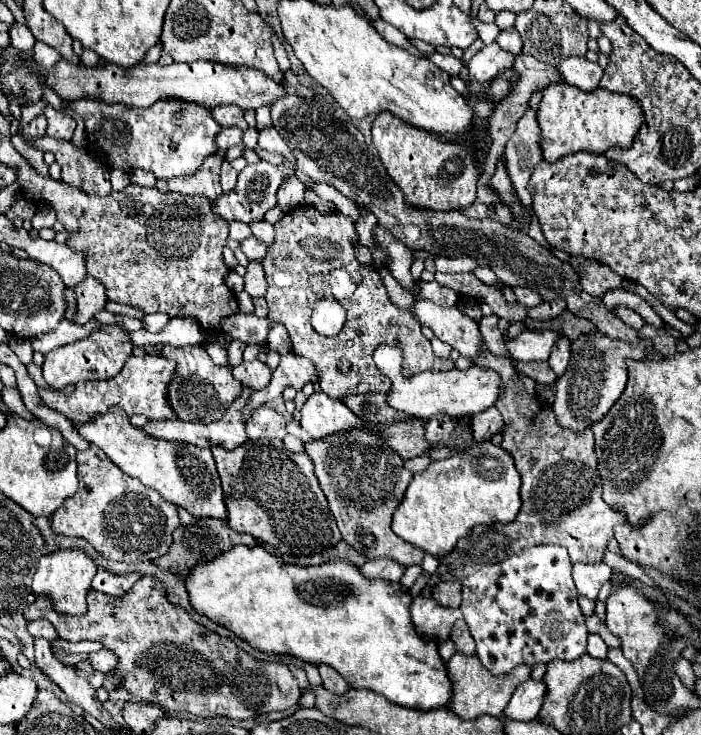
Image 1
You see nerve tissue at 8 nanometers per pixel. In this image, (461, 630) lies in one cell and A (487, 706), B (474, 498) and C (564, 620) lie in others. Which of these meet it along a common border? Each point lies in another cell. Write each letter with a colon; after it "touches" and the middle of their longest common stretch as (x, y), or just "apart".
A: touches (463, 654)
B: apart
C: touches (470, 634)

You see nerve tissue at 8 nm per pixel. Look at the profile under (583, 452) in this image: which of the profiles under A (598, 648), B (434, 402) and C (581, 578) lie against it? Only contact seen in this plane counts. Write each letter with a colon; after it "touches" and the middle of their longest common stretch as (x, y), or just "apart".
A: apart
B: touches (498, 376)
C: touches (587, 563)

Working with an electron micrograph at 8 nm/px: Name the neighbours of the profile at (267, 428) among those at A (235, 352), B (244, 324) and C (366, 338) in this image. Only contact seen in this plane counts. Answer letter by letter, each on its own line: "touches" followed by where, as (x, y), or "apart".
A: apart
B: apart
C: apart

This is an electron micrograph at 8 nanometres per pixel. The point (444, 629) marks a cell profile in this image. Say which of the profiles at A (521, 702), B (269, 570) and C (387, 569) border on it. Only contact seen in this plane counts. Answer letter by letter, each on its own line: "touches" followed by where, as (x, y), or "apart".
A: apart
B: touches (416, 629)
C: apart

